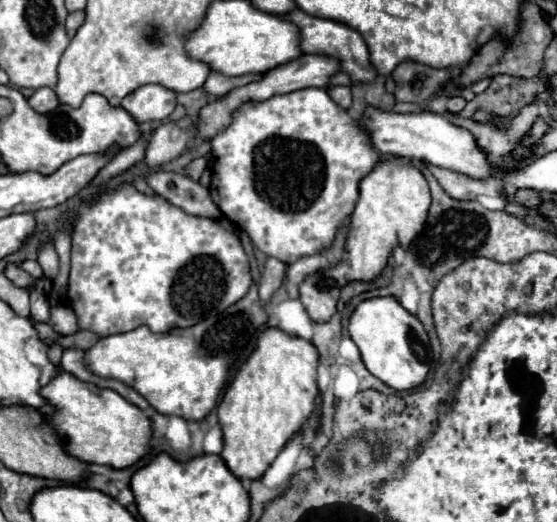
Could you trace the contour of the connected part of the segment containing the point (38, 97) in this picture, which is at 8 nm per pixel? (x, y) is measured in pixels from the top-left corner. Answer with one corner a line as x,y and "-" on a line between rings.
38,89
38,91
34,91
34,95
30,97
28,103
40,115
48,115
58,107
58,99
56,99
54,89

